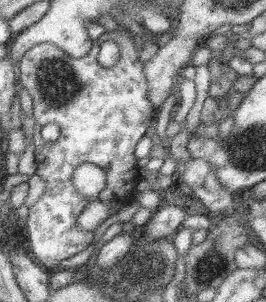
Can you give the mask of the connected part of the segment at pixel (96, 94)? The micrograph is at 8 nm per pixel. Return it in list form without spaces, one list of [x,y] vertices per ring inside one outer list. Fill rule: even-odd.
[[[110,30],[104,31],[98,38],[92,41],[91,47],[89,51],[82,57],[82,58],[70,58],[63,50],[60,50],[57,46],[50,44],[48,42],[40,43],[34,46],[31,46],[19,60],[18,66],[16,68],[17,72],[17,80],[18,80],[18,87],[24,87],[26,92],[28,92],[29,97],[31,98],[31,105],[32,105],[32,116],[34,117],[34,133],[33,133],[33,140],[32,144],[34,146],[35,152],[35,174],[40,177],[44,181],[44,192],[40,194],[40,198],[27,208],[27,217],[24,219],[25,226],[23,229],[23,235],[26,240],[25,245],[29,252],[29,255],[33,258],[33,260],[46,271],[46,273],[52,273],[54,271],[59,270],[57,265],[61,260],[68,259],[73,255],[84,251],[92,241],[92,235],[94,230],[82,230],[77,228],[75,225],[75,220],[77,216],[80,214],[80,211],[83,209],[86,204],[89,204],[88,200],[82,198],[76,190],[74,190],[74,186],[72,186],[72,173],[74,173],[74,169],[78,167],[78,165],[82,163],[91,163],[94,164],[96,167],[102,169],[105,173],[104,177],[106,177],[106,182],[104,188],[100,190],[98,194],[98,200],[100,202],[110,202],[111,210],[109,210],[109,216],[116,213],[122,206],[127,205],[129,203],[135,202],[134,193],[136,192],[136,184],[139,181],[139,168],[137,165],[137,160],[133,156],[133,151],[136,143],[140,138],[145,136],[145,132],[150,125],[150,121],[152,121],[152,116],[155,113],[155,108],[153,104],[148,100],[147,97],[147,88],[148,83],[145,81],[146,77],[144,76],[143,71],[143,63],[138,59],[138,50],[134,45],[132,39],[130,39],[130,35],[126,31],[119,31],[117,30]],[[105,40],[113,40],[116,44],[120,47],[120,58],[118,62],[112,66],[112,68],[104,68],[97,63],[97,54],[99,51],[99,44],[104,42]],[[47,123],[54,123],[59,127],[59,137],[55,142],[48,143],[44,142],[40,136],[41,128]]]

